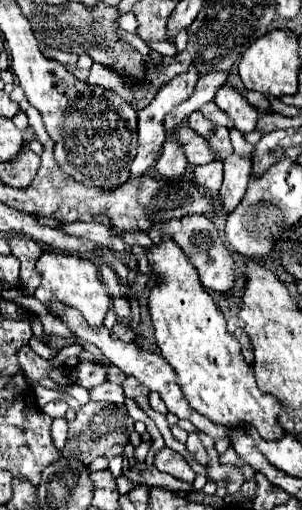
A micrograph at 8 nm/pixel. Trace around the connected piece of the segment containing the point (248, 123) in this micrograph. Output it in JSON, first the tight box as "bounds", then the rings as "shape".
{"bounds":[215,83,259,133],"shape":[[[229,83],[221,85],[215,93],[215,99],[219,109],[223,109],[231,119],[233,119],[233,127],[239,129],[241,133],[249,133],[251,129],[255,129],[257,125],[257,117],[259,111],[247,103],[247,99]]]}

